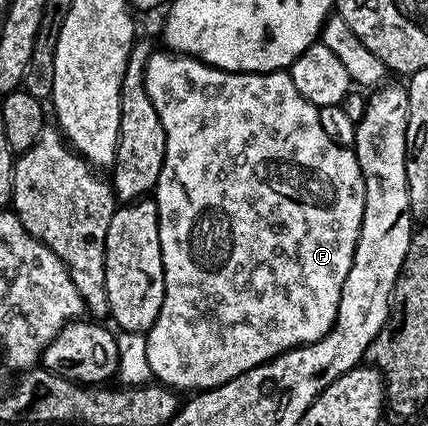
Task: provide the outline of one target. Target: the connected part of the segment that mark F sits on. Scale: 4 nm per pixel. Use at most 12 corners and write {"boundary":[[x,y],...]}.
{"boundary":[[152,52],[158,384],[335,326],[354,152],[290,72]]}

